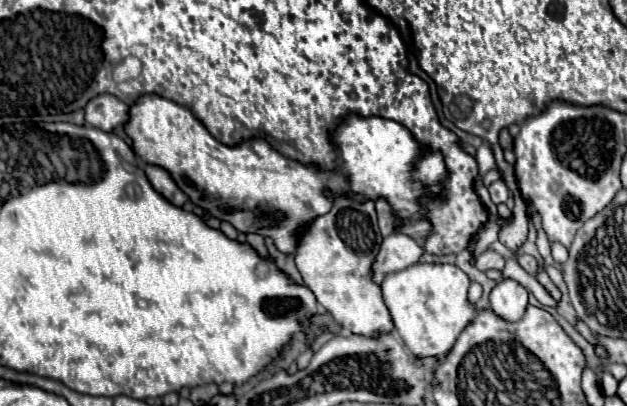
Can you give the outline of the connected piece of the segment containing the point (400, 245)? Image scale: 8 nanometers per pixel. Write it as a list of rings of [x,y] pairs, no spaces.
[[[389,235],[389,237],[385,237],[381,247],[379,247],[379,253],[375,257],[375,263],[371,267],[373,281],[377,285],[381,285],[385,275],[415,265],[419,261],[421,253],[423,253],[421,245],[415,239],[407,237],[407,235]]]

